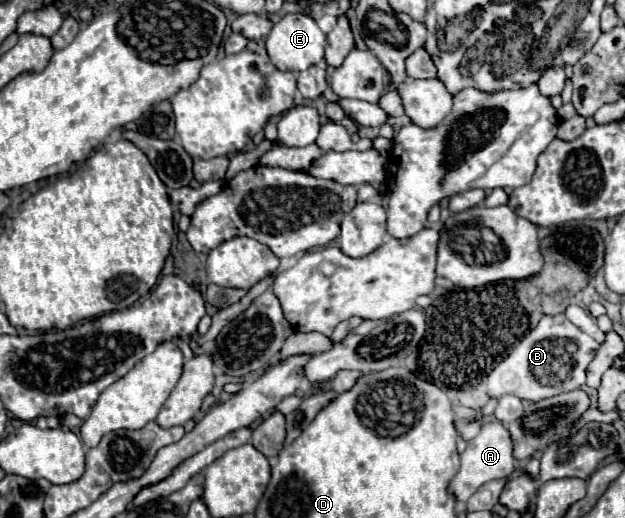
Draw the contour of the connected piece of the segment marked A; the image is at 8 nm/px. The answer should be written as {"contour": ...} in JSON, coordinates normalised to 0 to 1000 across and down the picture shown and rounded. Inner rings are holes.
{"contour":[[[798,813],[773,817],[766,840],[750,851],[744,875],[738,878],[738,905],[725,921],[718,944],[731,967],[747,967],[773,932],[789,925],[808,925],[827,905],[827,886],[821,882],[821,847],[811,824]]]}

